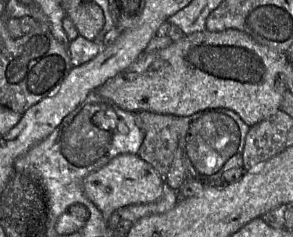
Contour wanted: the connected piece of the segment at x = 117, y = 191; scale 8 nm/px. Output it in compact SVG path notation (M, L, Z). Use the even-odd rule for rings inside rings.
M120 154L100 169L88 174L83 181L85 195L110 218L112 212L134 204L151 203L159 199L164 190L164 179L138 154Z

